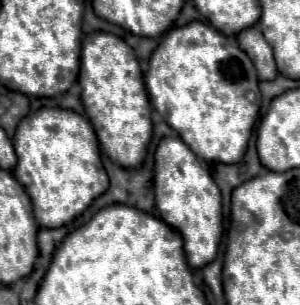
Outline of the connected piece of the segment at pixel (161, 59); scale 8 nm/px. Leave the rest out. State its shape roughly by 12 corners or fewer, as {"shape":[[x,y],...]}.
{"shape":[[190,22],[150,58],[152,106],[236,164],[260,110],[236,38]]}

